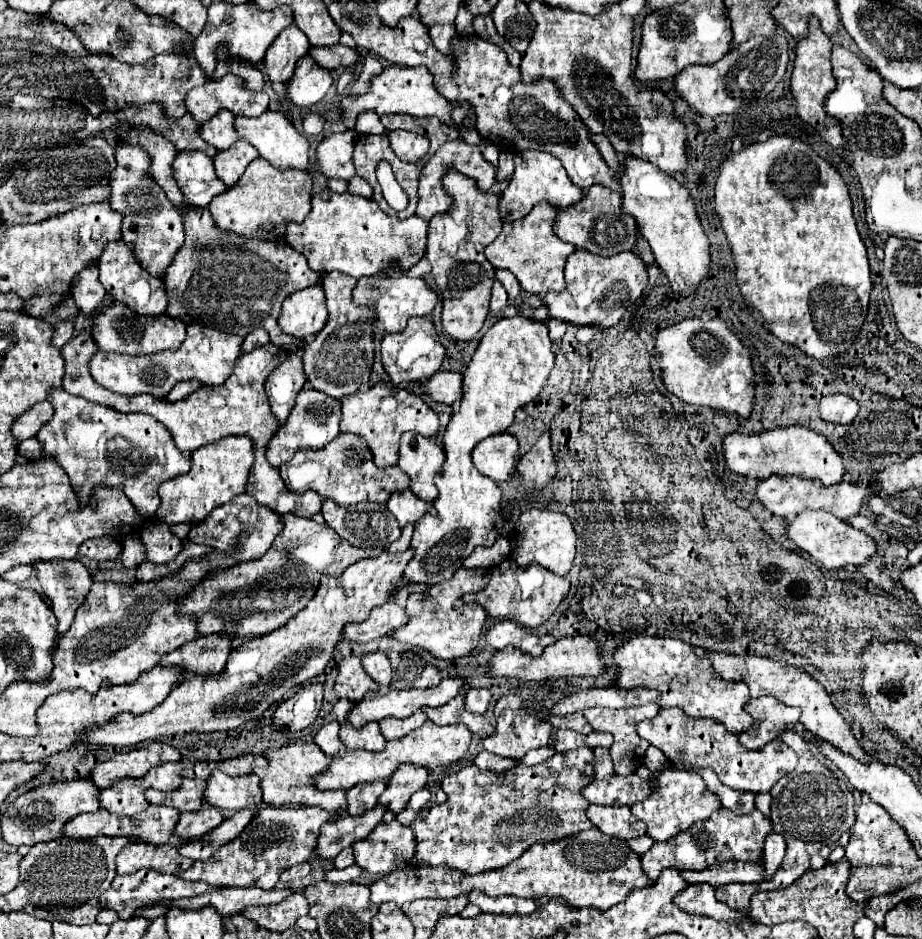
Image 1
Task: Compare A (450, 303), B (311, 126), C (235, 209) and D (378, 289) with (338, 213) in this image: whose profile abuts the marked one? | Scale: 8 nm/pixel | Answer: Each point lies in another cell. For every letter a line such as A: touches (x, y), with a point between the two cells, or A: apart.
A: touches (426, 238)
B: apart
C: touches (301, 220)
D: touches (367, 276)

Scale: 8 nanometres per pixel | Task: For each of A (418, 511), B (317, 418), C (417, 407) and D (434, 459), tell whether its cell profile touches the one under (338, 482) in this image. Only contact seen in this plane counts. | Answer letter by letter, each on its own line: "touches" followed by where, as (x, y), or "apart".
A: touches (396, 491)
B: touches (309, 448)
C: touches (369, 447)
D: touches (406, 474)

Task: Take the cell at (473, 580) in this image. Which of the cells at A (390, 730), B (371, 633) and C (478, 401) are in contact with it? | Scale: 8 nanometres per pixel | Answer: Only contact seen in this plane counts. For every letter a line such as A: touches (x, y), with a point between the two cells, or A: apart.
A: apart
B: touches (404, 623)
C: touches (447, 579)

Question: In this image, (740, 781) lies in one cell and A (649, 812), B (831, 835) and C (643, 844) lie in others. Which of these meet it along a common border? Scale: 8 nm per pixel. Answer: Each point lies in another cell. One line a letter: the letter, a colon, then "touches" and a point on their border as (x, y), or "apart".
A: touches (685, 767)
B: touches (795, 766)
C: apart

